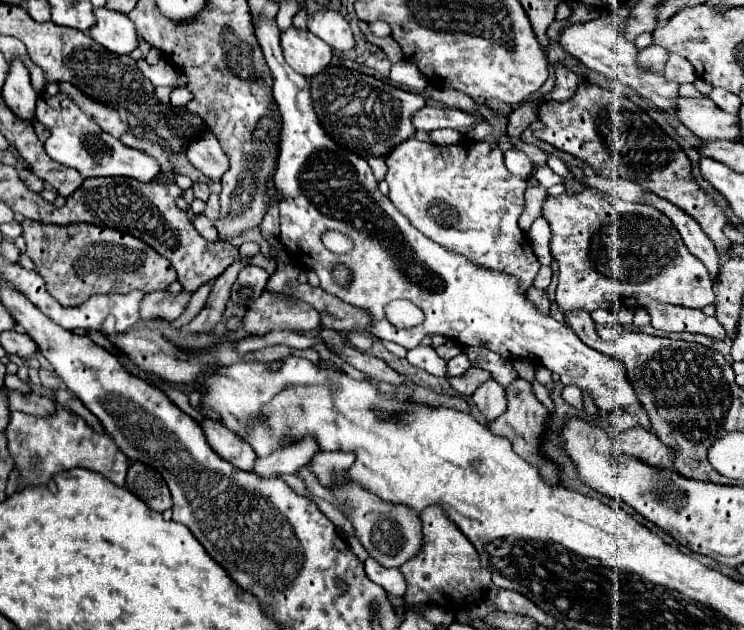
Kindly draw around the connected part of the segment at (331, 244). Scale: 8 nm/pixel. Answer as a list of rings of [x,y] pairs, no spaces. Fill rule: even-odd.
[[[336,231],[324,233],[324,245],[334,253],[344,253],[352,247],[352,241],[346,235],[338,235]]]

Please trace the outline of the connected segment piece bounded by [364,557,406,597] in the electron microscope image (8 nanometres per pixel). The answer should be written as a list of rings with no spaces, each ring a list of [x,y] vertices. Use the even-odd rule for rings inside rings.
[[[372,557],[366,559],[364,569],[366,569],[366,575],[368,575],[374,583],[378,583],[380,587],[384,587],[388,593],[392,593],[392,595],[396,595],[396,597],[406,593],[406,581],[402,579],[400,569],[380,567],[380,563],[374,561]]]

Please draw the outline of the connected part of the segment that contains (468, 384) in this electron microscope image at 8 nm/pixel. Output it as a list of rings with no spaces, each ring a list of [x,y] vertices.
[[[470,367],[464,375],[452,377],[452,379],[450,379],[450,385],[452,385],[454,391],[458,391],[460,395],[470,397],[470,395],[472,395],[484,381],[488,381],[488,379],[492,379],[492,375],[490,375],[488,371],[478,369],[478,367]]]

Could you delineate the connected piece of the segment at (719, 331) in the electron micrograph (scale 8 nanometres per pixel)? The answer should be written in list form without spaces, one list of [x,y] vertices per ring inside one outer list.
[[[650,303],[646,311],[652,317],[652,327],[662,331],[688,331],[688,333],[702,333],[712,339],[724,339],[726,331],[718,323],[718,319],[704,315],[698,309],[676,307],[676,305],[662,305]]]

